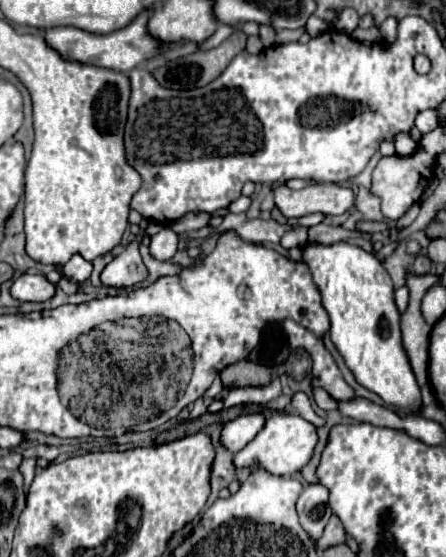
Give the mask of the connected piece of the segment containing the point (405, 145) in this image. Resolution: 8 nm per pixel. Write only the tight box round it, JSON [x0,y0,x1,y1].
[393,133,417,155]

